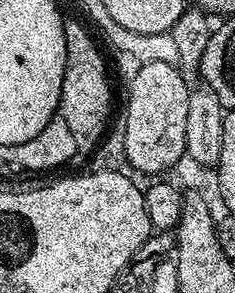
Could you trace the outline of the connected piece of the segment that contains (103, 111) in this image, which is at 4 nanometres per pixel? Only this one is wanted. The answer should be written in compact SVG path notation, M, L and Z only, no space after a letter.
M71 16L64 19L66 68L62 76L58 116L66 120L66 125L74 136L77 151L88 156L100 145L100 140L110 125L108 117L112 114L112 86L108 83L108 66L104 63L104 54L96 47L95 40L88 35L89 27L85 26L75 22Z

